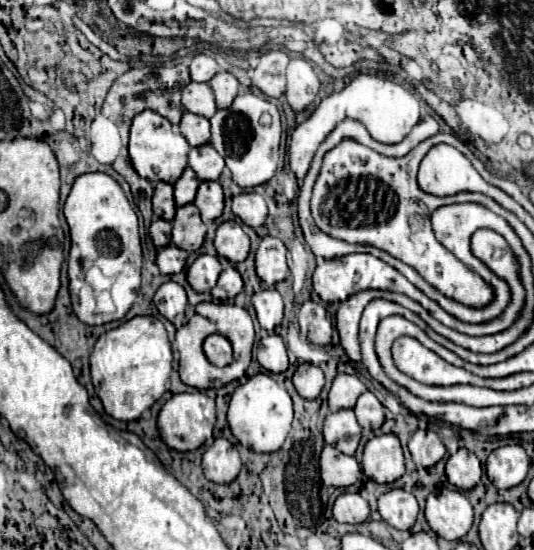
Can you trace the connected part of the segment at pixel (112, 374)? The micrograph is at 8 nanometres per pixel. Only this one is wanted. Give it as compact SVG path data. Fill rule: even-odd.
M135 316L101 334L91 352L91 380L105 412L115 420L137 420L167 392L171 364L173 352L167 330L155 316Z

